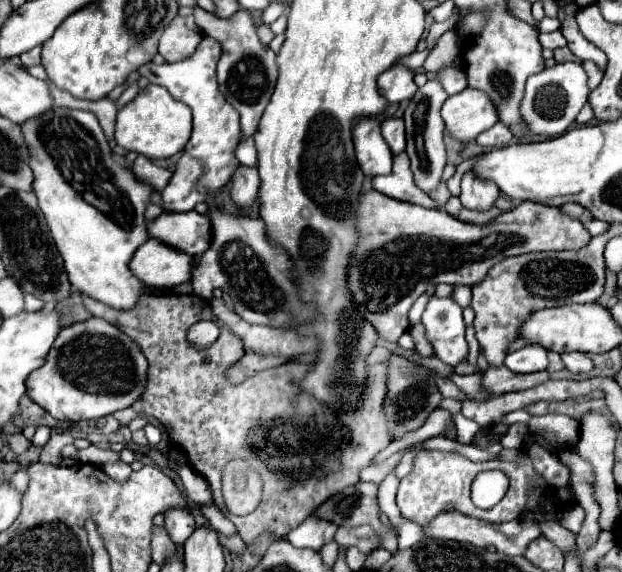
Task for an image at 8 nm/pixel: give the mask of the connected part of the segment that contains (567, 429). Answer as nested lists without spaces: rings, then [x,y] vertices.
[[[511,411],[507,413],[501,423],[511,425],[523,421],[529,425],[531,431],[539,431],[541,435],[545,435],[545,439],[553,445],[553,447],[561,447],[561,445],[575,445],[579,441],[579,421],[575,421],[573,417],[567,415],[559,415],[559,413],[549,413],[543,417],[533,417],[525,411]]]

